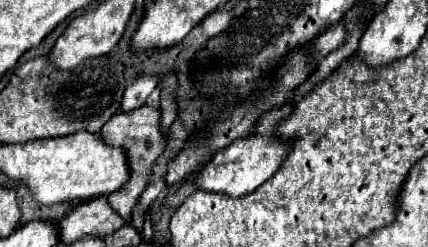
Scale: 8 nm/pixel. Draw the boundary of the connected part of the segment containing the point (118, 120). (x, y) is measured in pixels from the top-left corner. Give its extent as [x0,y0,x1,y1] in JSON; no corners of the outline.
[100,104,168,218]

